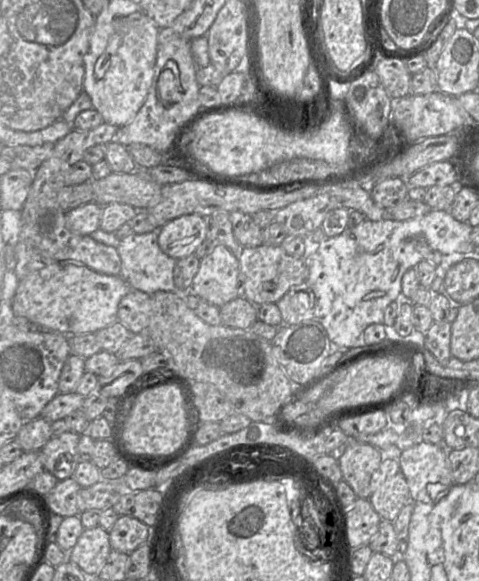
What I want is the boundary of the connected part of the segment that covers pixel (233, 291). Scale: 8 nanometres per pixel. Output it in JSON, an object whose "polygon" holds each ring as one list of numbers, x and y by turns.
{"polygon":[[216,243,214,249,200,260,189,292,218,308,242,296,237,256,225,245]]}

